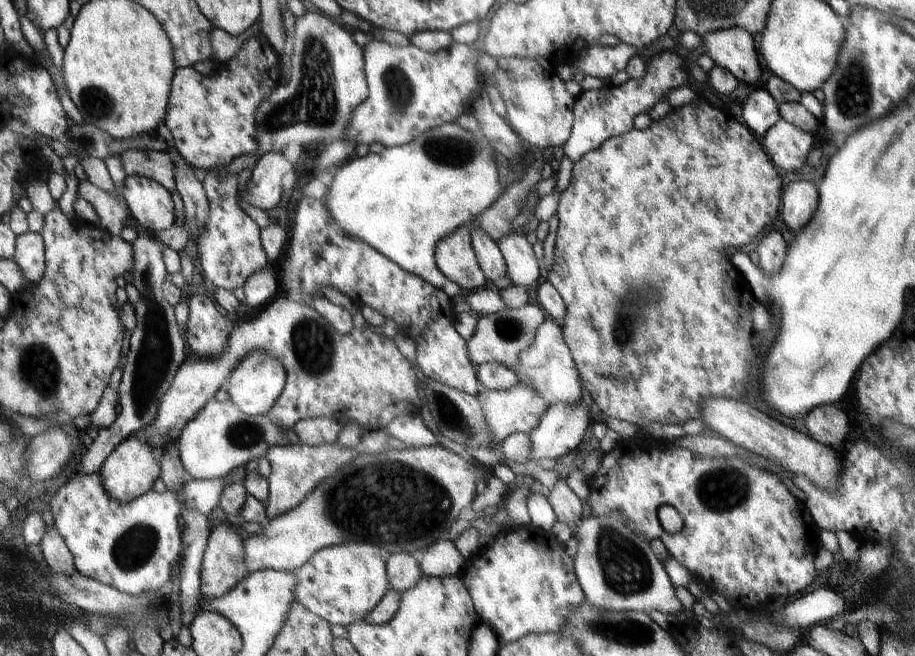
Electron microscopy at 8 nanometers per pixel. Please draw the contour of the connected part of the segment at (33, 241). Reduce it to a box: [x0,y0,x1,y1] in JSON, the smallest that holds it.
[13,233,45,286]

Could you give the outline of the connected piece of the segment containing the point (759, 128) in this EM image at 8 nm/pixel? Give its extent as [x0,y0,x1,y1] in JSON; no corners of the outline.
[742,88,781,139]

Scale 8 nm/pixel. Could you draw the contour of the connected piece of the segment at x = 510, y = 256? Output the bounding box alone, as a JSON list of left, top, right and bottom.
[498,233,543,286]

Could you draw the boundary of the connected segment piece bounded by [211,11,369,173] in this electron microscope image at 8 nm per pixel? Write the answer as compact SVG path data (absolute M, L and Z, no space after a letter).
M306 11L306 13L300 17L296 17L294 20L294 40L293 40L293 53L291 54L291 77L289 78L288 83L283 86L279 85L276 87L270 94L267 99L264 99L256 109L255 112L255 121L257 128L257 138L259 139L259 145L257 151L251 155L242 155L238 158L235 158L227 167L223 169L213 169L211 172L217 173L218 171L222 171L225 173L240 173L244 168L248 168L248 170L252 170L254 165L257 163L257 160L265 155L266 153L271 153L272 151L281 152L284 150L285 145L289 143L297 143L301 144L302 147L306 146L308 143L312 142L312 144L322 144L325 142L327 145L337 141L338 139L343 138L343 132L348 124L348 119L351 116L351 112L361 103L364 102L369 95L369 86L366 80L365 75L365 62L364 62L364 53L362 47L359 46L353 39L353 31L339 25L336 22L333 22L332 19L326 18L322 13L317 14L316 11Z

